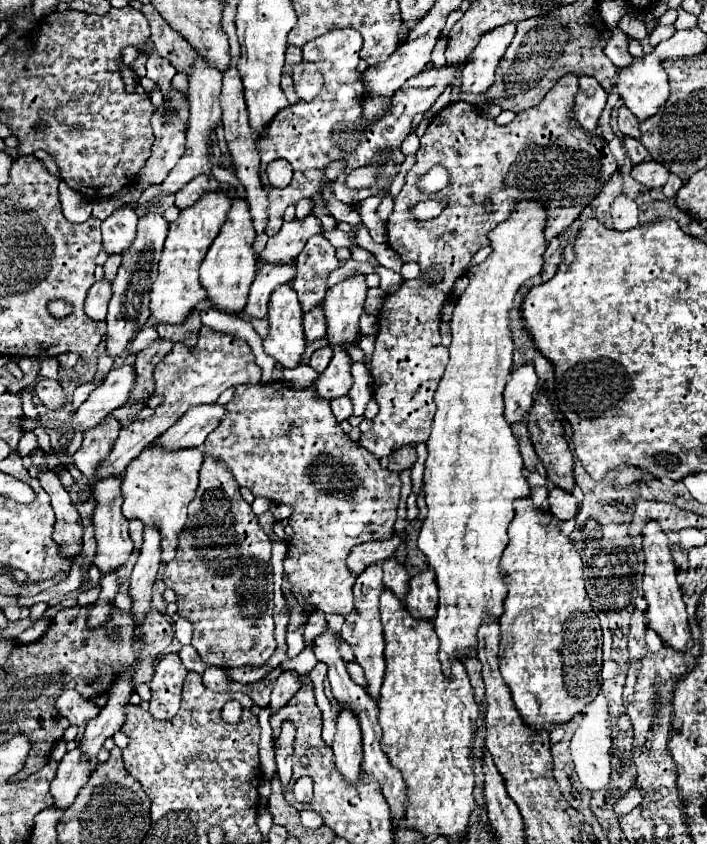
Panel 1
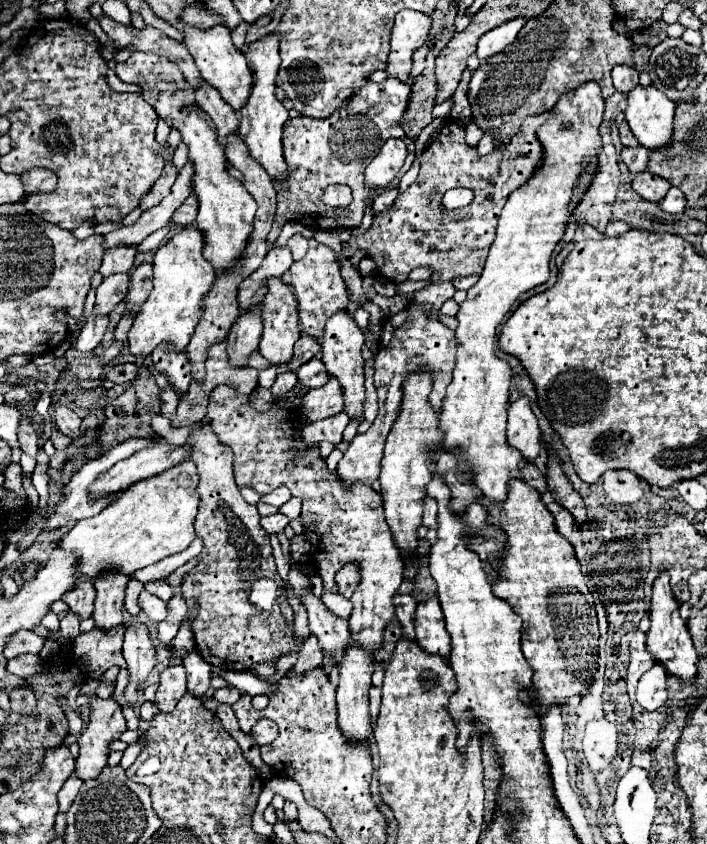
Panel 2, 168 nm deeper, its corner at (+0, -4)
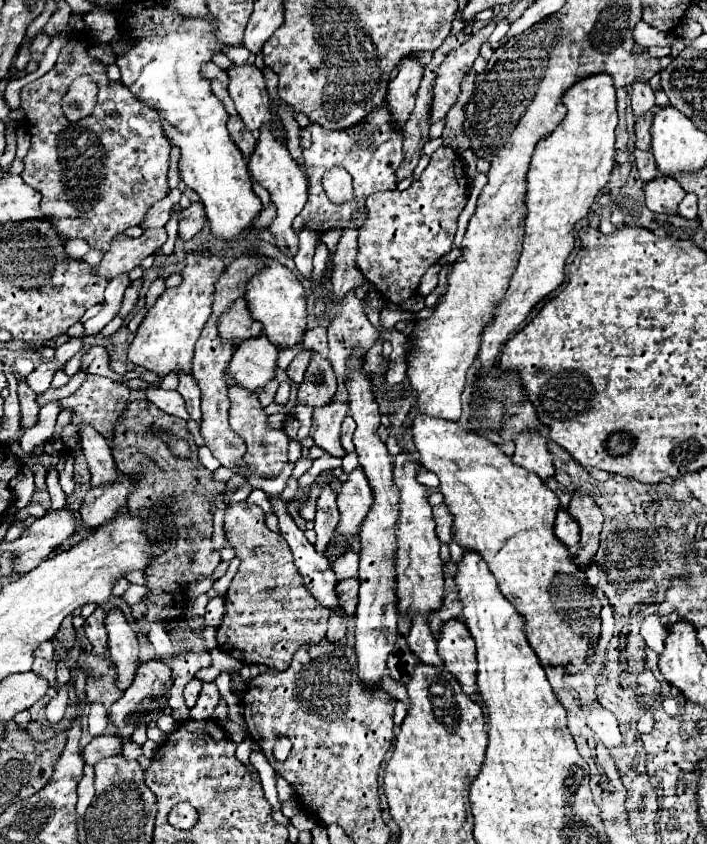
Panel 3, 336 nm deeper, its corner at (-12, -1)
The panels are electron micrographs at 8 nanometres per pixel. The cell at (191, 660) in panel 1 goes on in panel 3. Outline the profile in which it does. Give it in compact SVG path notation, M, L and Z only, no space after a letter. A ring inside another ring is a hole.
M204 683L202 693L200 693L194 709L190 709L190 717L196 719L196 721L210 719L210 715L214 711L214 707L218 705L218 701L220 701L220 693L218 693L216 685L214 683Z

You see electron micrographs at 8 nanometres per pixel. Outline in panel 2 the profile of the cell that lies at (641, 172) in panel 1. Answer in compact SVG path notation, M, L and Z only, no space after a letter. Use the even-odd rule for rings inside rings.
M648 170L636 174L636 178L632 180L632 188L646 200L650 202L660 202L666 192L672 188L672 184L668 184L668 180L664 180L662 176L656 176Z

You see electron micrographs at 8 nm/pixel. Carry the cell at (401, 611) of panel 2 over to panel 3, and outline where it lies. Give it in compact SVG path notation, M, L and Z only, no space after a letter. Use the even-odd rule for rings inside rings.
M424 617L414 619L412 631L408 637L408 645L424 665L436 665L436 667L444 665L444 661L440 661L440 655L436 653L436 641L434 641L428 621Z

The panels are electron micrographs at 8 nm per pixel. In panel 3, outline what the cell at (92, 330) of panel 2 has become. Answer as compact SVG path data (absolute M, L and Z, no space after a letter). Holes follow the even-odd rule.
M92 345L88 349L88 353L82 355L82 359L80 359L80 371L92 373L92 375L104 375L104 377L114 379L118 383L128 383L128 379L124 379L122 375L118 375L118 373L114 373L110 369L108 351L106 351L106 347L100 347L100 345Z

